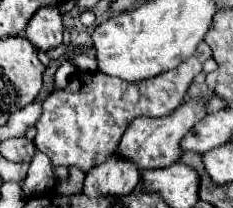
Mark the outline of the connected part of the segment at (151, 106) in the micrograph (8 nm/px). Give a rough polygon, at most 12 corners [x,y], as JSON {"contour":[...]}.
{"contour":[[211,48],[139,84],[73,74],[35,146],[87,174],[131,120],[175,112]]}

